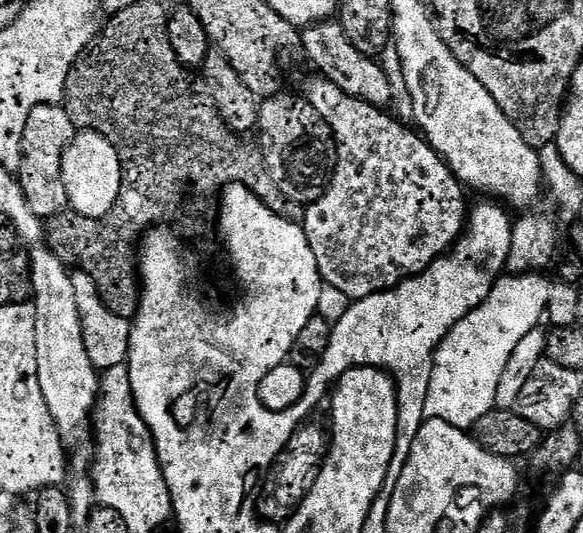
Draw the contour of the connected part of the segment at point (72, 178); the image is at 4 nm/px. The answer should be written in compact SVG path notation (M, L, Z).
M80 130L65 149L61 171L70 210L85 217L105 217L121 193L121 161L117 149L101 133Z

